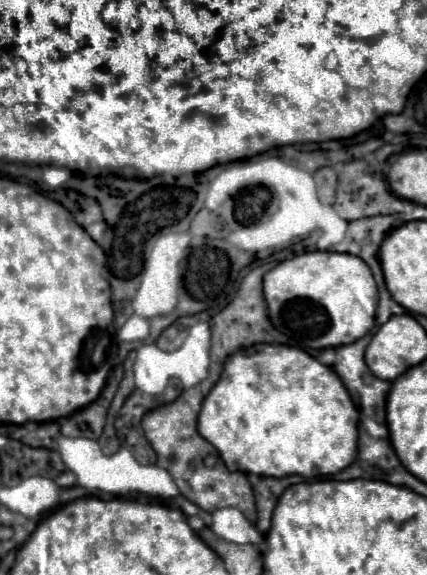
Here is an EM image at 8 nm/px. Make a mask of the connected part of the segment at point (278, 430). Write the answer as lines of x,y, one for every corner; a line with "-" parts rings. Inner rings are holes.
254,344
226,358
224,372
202,402
198,414
198,432
220,452
228,470
246,474
282,478
300,474
316,478
336,474
356,460
358,452
358,412
338,378
338,374
320,364
300,348
286,344

